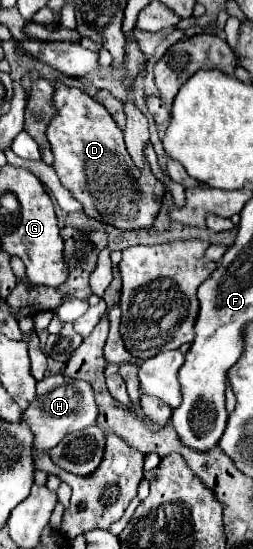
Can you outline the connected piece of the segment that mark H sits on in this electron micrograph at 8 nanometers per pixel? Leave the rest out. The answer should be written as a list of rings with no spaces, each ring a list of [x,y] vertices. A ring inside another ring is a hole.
[[[53,375],[45,377],[37,383],[37,397],[35,401],[23,411],[21,417],[31,433],[33,433],[33,449],[37,451],[49,451],[53,445],[65,437],[65,433],[71,433],[73,429],[85,429],[89,425],[95,425],[97,419],[97,405],[93,399],[93,389],[89,387],[87,381],[71,379],[65,375]]]

